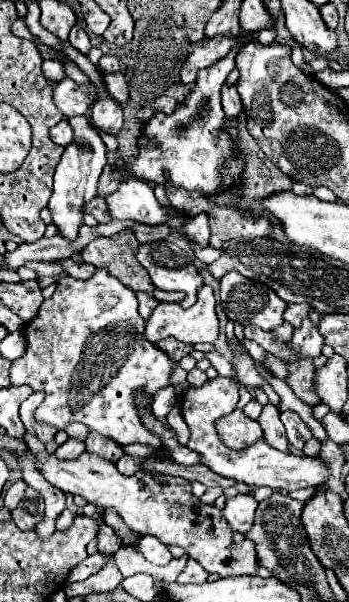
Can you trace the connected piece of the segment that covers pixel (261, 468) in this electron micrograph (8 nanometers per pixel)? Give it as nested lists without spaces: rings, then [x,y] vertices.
[[[218,376],[214,380],[208,380],[204,386],[190,386],[184,390],[180,398],[180,408],[182,408],[182,418],[190,428],[190,440],[188,448],[200,454],[200,462],[208,466],[214,474],[232,478],[236,482],[244,482],[250,490],[256,490],[260,486],[268,488],[282,488],[282,490],[298,490],[298,488],[308,488],[308,486],[318,486],[326,482],[330,476],[328,466],[320,458],[306,458],[306,456],[294,456],[288,452],[280,452],[272,446],[266,444],[266,440],[260,440],[260,444],[252,444],[252,448],[244,448],[240,452],[230,450],[222,444],[218,438],[218,432],[214,428],[216,420],[226,416],[237,408],[240,394],[238,394],[238,384],[232,378]]]

